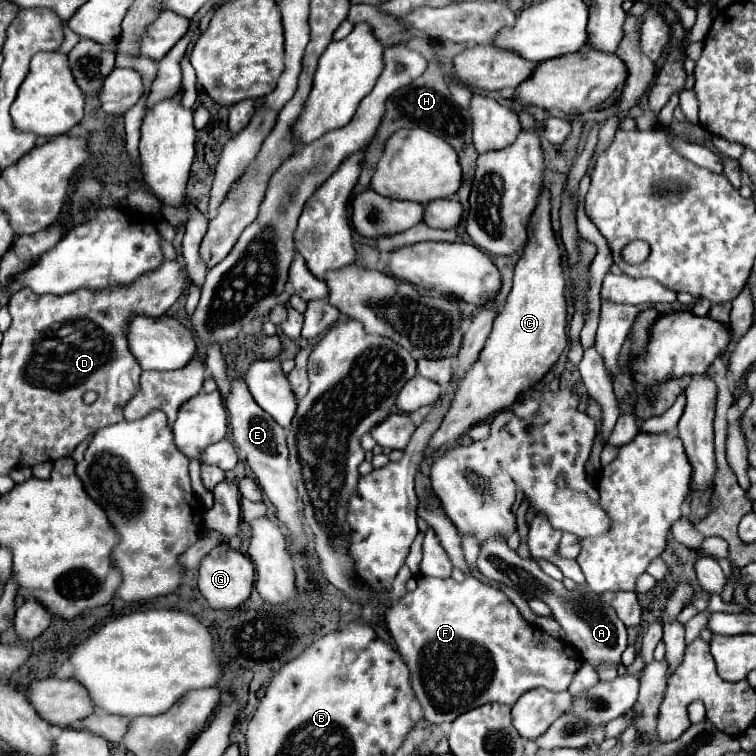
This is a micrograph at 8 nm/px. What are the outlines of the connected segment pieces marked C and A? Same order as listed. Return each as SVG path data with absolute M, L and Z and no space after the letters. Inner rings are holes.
M549 191L539 195L537 207L529 221L529 239L515 265L513 289L505 301L503 311L495 317L491 335L465 379L459 383L451 409L447 411L443 425L431 437L427 455L447 441L455 441L465 435L471 425L489 417L495 411L509 407L517 395L539 381L551 365L559 359L567 345L567 299L565 299L565 273L561 265L561 249L551 227L551 199Z
M493 537L481 545L481 551L477 557L477 567L485 577L495 579L507 587L513 587L527 601L535 599L535 597L545 601L551 607L555 621L565 629L565 633L567 633L565 641L571 647L575 647L589 665L597 667L603 661L617 665L621 661L621 653L627 647L625 625L617 619L617 615L613 613L613 607L605 605L599 599L599 595L595 595L593 591L589 591L589 593L581 593L579 589L567 591L561 581L555 581L549 575L545 575L541 571L541 567L537 565L537 561L523 559L517 555L517 551L509 549L509 545L503 537Z

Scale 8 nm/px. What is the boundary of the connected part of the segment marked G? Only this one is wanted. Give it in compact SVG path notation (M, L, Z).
M219 543L201 559L199 577L197 577L199 591L213 609L235 609L235 607L239 607L251 595L253 579L255 579L255 567L253 567L251 559L247 559L241 551L231 549L229 543Z

